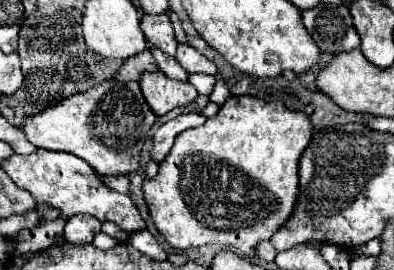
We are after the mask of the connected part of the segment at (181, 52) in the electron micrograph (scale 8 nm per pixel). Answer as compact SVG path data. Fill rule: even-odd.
M179 43L177 45L177 53L175 59L179 61L179 65L187 71L187 73L207 73L207 75L215 75L217 67L215 63L209 63L209 59L205 59L199 51L195 51L191 45Z

